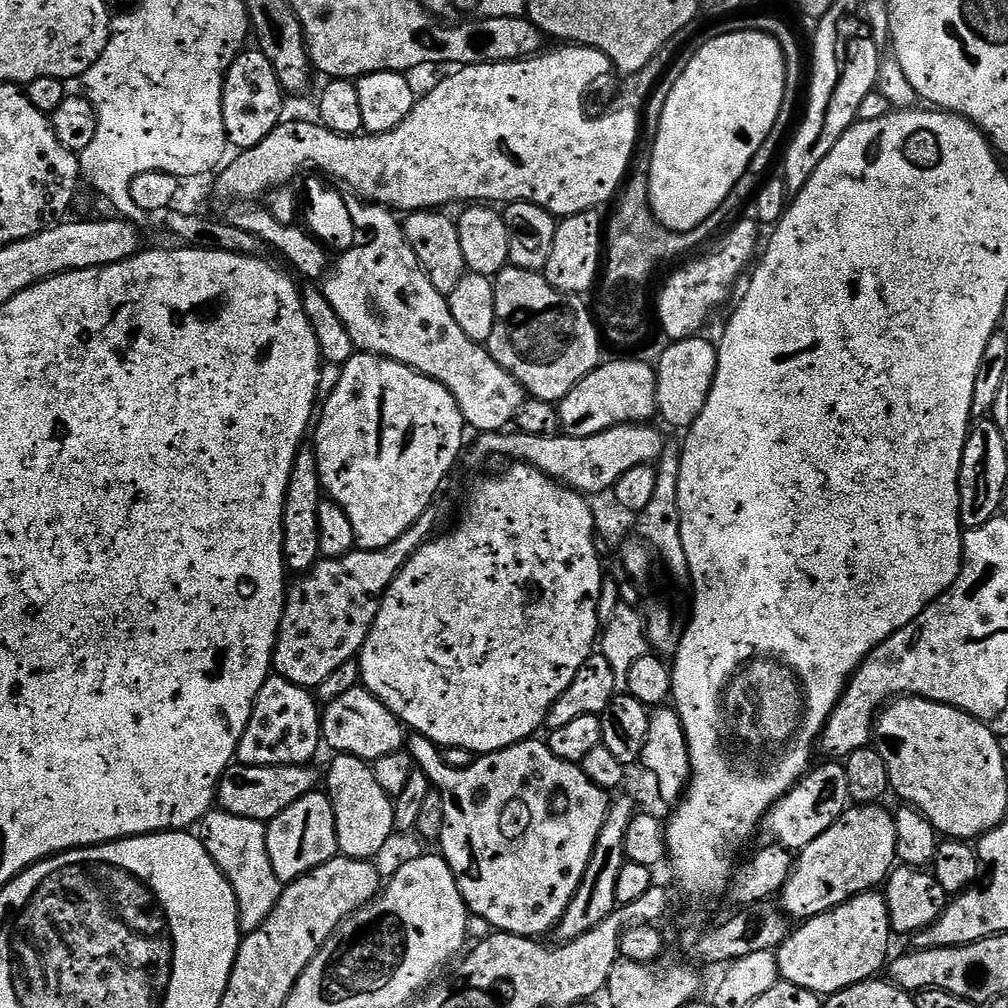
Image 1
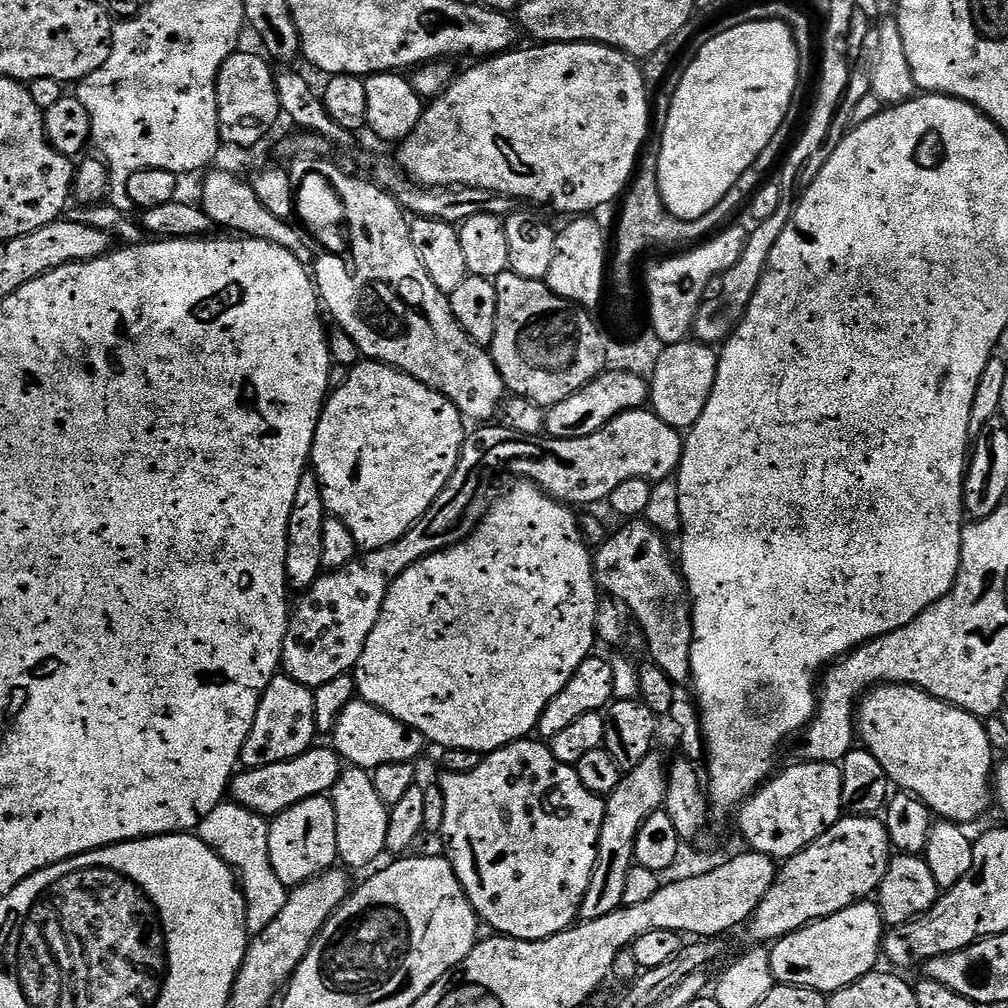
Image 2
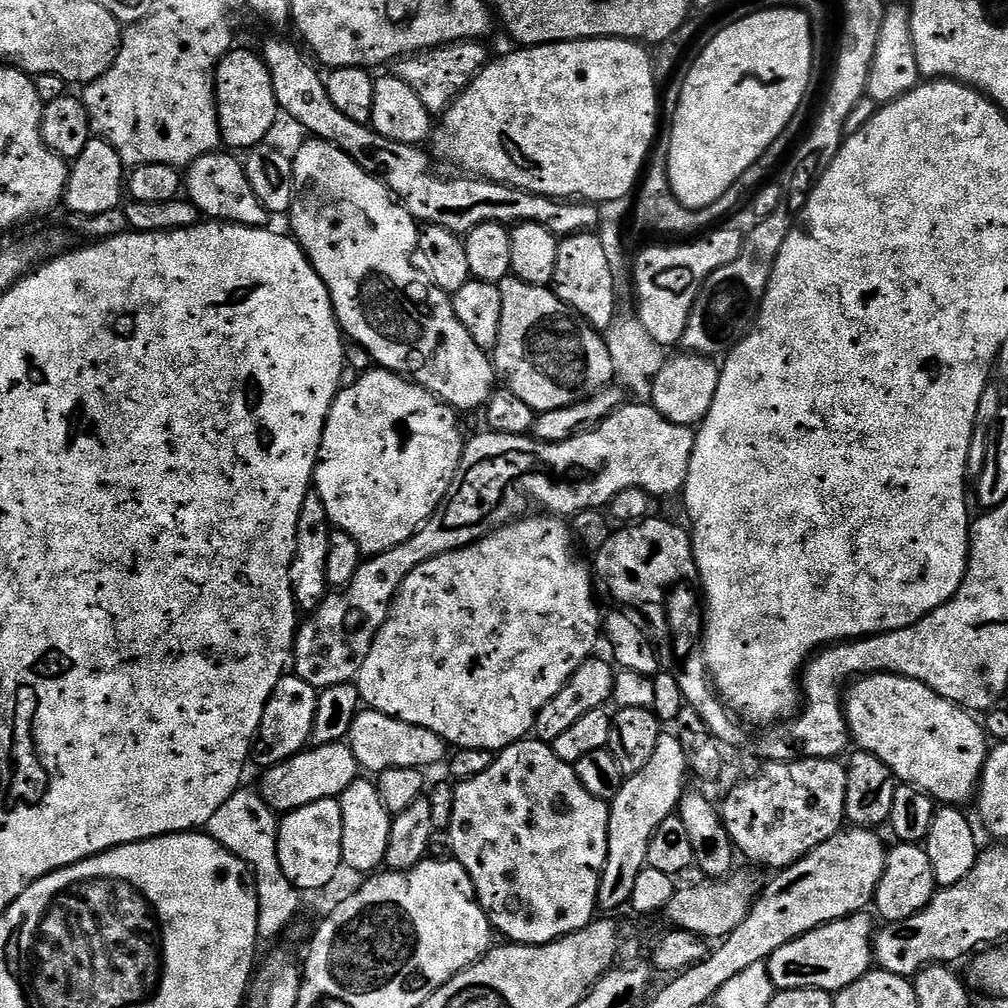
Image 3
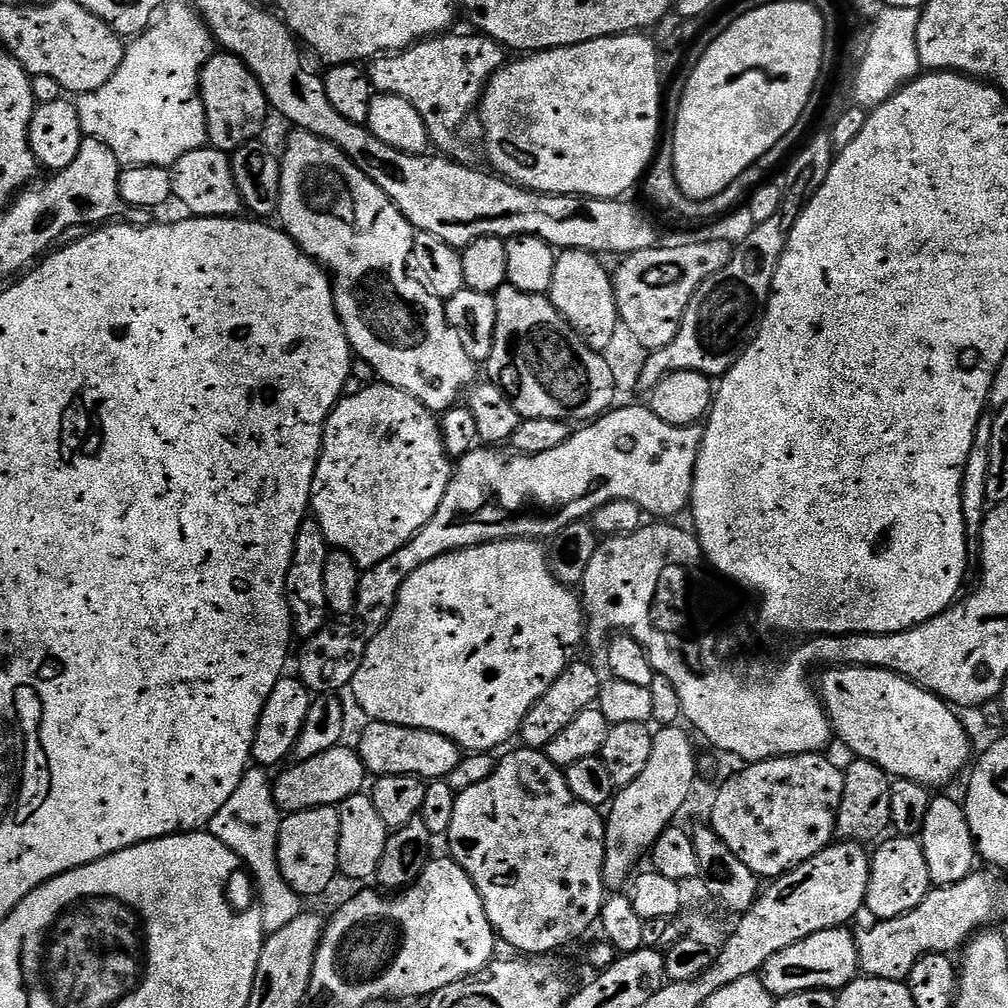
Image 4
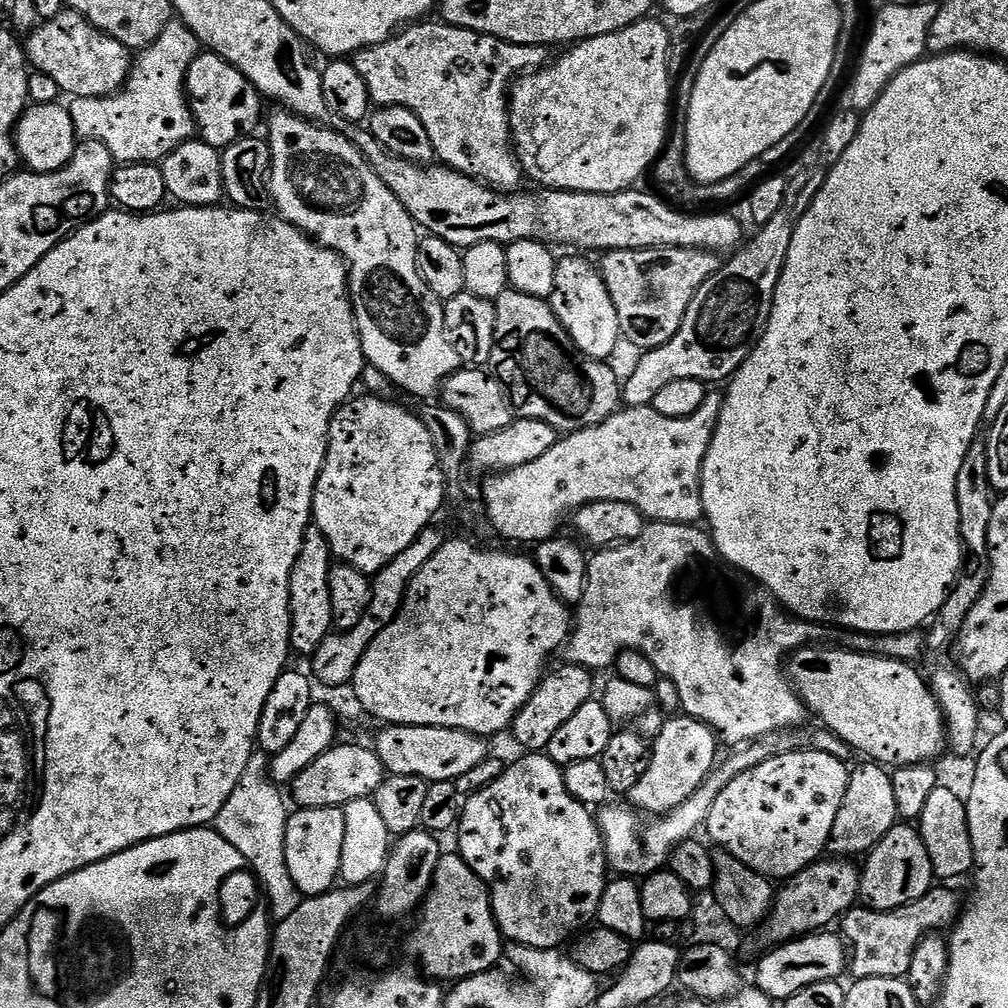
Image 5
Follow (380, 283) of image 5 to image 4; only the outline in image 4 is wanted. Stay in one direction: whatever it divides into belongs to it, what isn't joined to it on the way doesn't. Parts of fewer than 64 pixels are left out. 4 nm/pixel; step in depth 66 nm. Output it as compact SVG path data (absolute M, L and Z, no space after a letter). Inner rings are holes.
M299 130L293 131L293 136L289 138L288 145L285 146L284 152L282 151L282 155L280 156L280 211L278 213L278 224L279 227L283 228L285 232L287 232L288 236L291 237L293 241L300 247L300 249L307 254L310 259L315 260L317 264L323 266L332 282L332 293L336 296L336 312L340 315L340 321L342 322L344 329L346 330L346 334L348 335L348 340L350 343L352 343L352 350L353 353L359 359L365 360L366 362L370 362L374 370L376 371L377 377L383 383L389 384L390 386L394 386L395 388L401 388L402 391L404 391L406 394L410 394L414 398L418 398L418 402L422 402L429 408L429 410L432 411L434 414L443 414L448 411L450 408L457 407L458 401L456 400L465 395L473 387L474 381L477 379L476 376L476 368L478 368L477 361L474 361L470 358L470 354L466 354L466 346L462 346L462 338L458 338L458 334L452 329L450 326L450 322L446 318L446 314L444 313L444 305L445 301L441 300L440 297L435 296L431 290L431 288L428 287L427 283L419 275L413 274L411 276L410 273L408 273L408 264L410 268L410 261L412 260L412 247L414 246L414 238L416 237L416 229L412 227L412 224L404 215L402 214L402 210L398 210L398 206L395 204L394 201L392 201L389 196L387 196L380 188L377 186L377 184L368 177L366 173L363 172L362 169L356 165L348 157L348 155L343 152L342 149L340 149L338 146L334 146L330 143L328 140L323 140L322 138L318 138L314 134L310 134L309 132L301 132Z

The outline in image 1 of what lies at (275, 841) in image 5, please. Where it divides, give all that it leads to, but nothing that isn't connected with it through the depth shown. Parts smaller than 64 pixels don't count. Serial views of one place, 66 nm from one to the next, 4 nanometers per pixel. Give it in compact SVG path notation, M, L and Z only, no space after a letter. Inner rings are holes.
M213 810L200 819L198 835L210 858L214 858L218 870L222 870L224 877L232 884L234 894L238 898L241 933L247 934L262 926L262 922L270 918L282 891L282 881L278 874L274 874L274 866L270 866L265 821L238 818L238 814Z

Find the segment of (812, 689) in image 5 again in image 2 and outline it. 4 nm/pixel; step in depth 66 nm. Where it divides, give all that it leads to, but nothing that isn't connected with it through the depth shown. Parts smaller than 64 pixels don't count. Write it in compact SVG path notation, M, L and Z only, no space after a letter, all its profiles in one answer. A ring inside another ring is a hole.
M881 684L869 691L867 695L861 699L856 714L856 726L858 736L863 747L868 749L870 754L874 754L874 758L878 758L878 762L882 762L882 770L886 770L889 781L899 791L914 794L922 802L926 802L926 806L932 811L933 817L940 820L951 820L954 824L968 826L971 820L976 820L988 808L988 803L994 800L994 760L992 764L992 753L994 747L990 738L987 736L985 721L981 717L970 714L966 710L956 708L952 704L947 704L944 700L934 698L928 692L923 692L920 688L915 688L913 684Z

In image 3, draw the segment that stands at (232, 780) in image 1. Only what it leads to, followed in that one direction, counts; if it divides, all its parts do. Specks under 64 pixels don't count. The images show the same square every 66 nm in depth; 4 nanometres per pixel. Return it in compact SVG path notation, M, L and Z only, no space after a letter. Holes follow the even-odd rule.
M347 743L327 744L326 746L309 746L286 762L276 764L267 769L258 785L261 798L266 806L277 814L287 814L302 806L310 806L310 802L335 800L358 779L362 769L354 758L352 749Z

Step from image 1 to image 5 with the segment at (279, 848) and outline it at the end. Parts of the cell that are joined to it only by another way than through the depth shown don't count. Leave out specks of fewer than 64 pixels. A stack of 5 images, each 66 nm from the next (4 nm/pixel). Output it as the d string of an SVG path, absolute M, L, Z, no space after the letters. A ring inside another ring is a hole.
M301 808L293 811L286 826L286 867L301 897L332 891L340 875L342 838L346 838L343 808Z

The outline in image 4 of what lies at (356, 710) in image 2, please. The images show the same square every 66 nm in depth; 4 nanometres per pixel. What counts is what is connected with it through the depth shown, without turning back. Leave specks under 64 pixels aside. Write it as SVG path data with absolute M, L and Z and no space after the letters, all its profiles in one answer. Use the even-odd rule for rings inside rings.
M381 720L365 723L360 736L358 751L365 769L373 777L386 774L414 774L423 776L425 781L443 780L450 770L458 766L462 749L450 737L421 728L407 728L397 724L387 724Z

